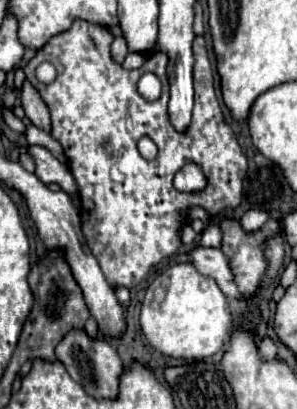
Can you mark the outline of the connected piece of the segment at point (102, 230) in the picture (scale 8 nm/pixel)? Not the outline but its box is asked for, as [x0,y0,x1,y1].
[25,20,247,288]

